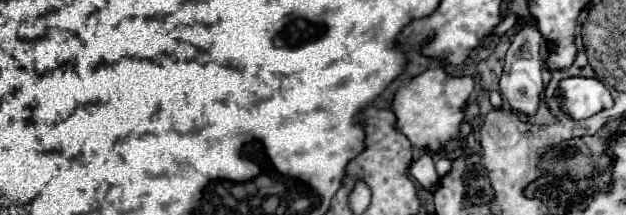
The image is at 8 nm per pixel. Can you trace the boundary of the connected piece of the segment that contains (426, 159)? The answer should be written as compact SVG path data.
M426 152L422 154L418 160L414 160L408 168L408 174L424 188L424 190L432 190L432 186L438 184L438 172L436 172L436 166L434 166L434 160L432 156Z

